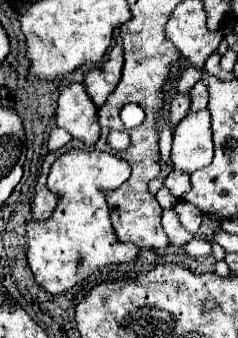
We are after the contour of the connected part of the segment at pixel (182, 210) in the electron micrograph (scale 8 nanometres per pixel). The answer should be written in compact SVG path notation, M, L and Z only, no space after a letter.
M177 202L173 210L175 210L175 214L179 216L181 226L183 226L185 230L189 230L195 240L209 240L207 236L199 234L199 226L201 226L201 220L203 220L203 214L201 214L199 208L195 208L195 206L187 204L187 202Z

